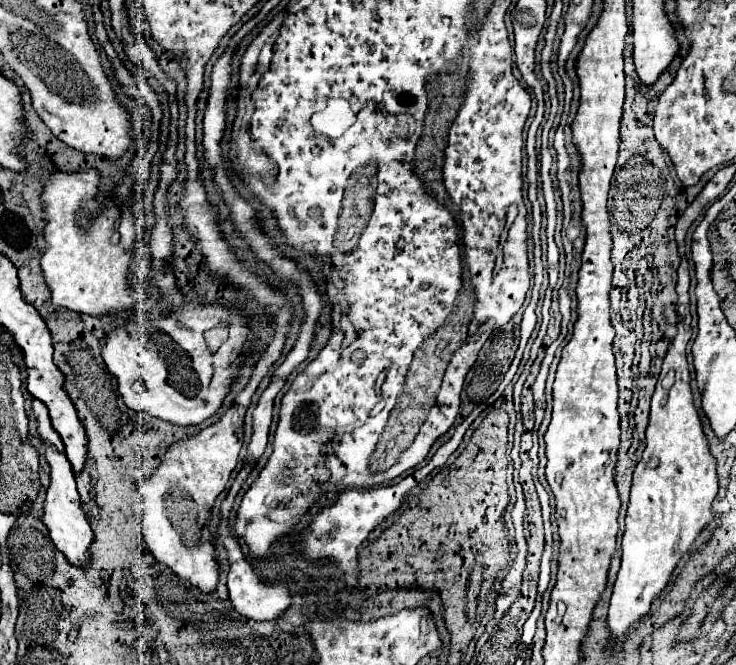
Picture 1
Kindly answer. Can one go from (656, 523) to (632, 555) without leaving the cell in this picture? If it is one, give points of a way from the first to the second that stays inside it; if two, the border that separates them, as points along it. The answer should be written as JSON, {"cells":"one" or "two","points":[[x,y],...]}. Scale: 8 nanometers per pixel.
{"cells":"one","points":[[655,544]]}

